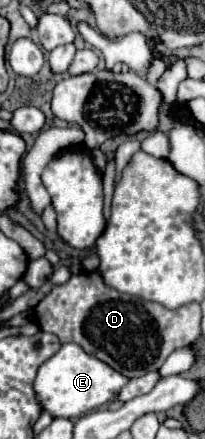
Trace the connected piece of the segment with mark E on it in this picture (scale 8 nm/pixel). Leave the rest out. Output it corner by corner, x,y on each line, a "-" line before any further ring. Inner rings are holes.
68,342
62,344
62,348
40,366
34,382
34,392
42,410
48,412
52,418
58,416
80,418
86,412
114,400
126,382
128,382
126,376
112,370
108,364
100,362
98,358
86,354
78,344

